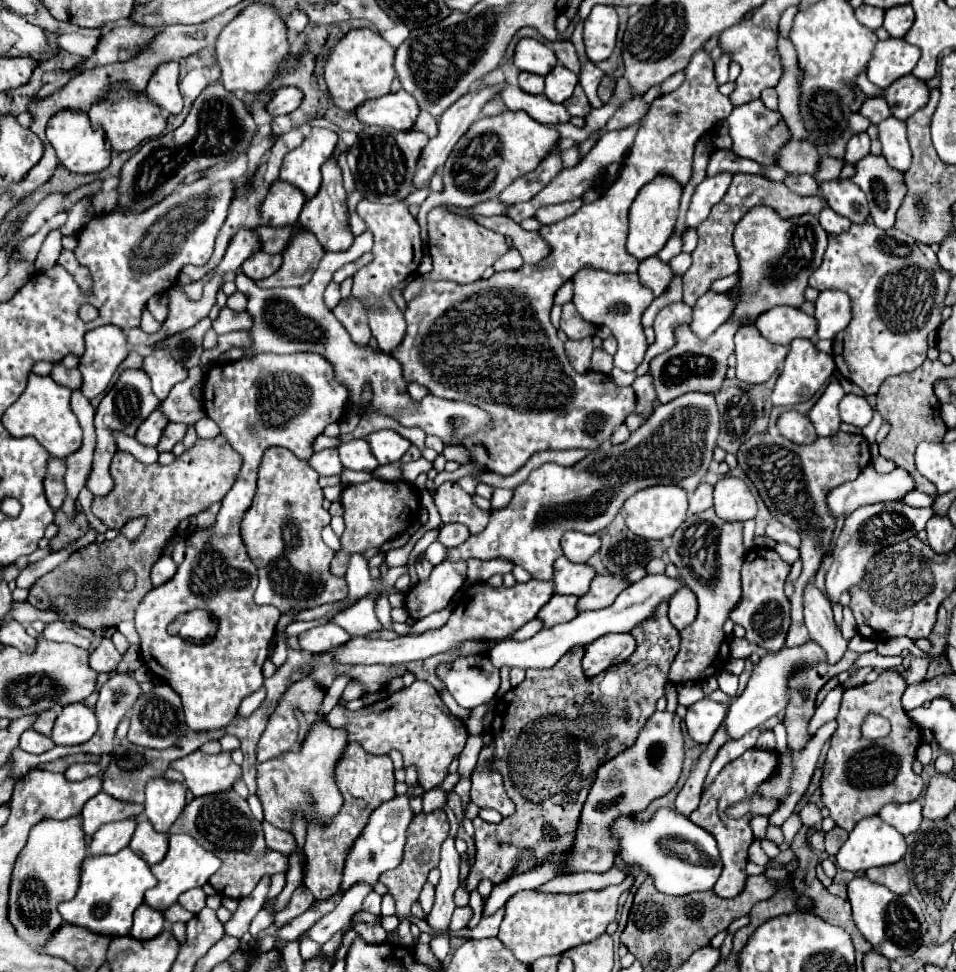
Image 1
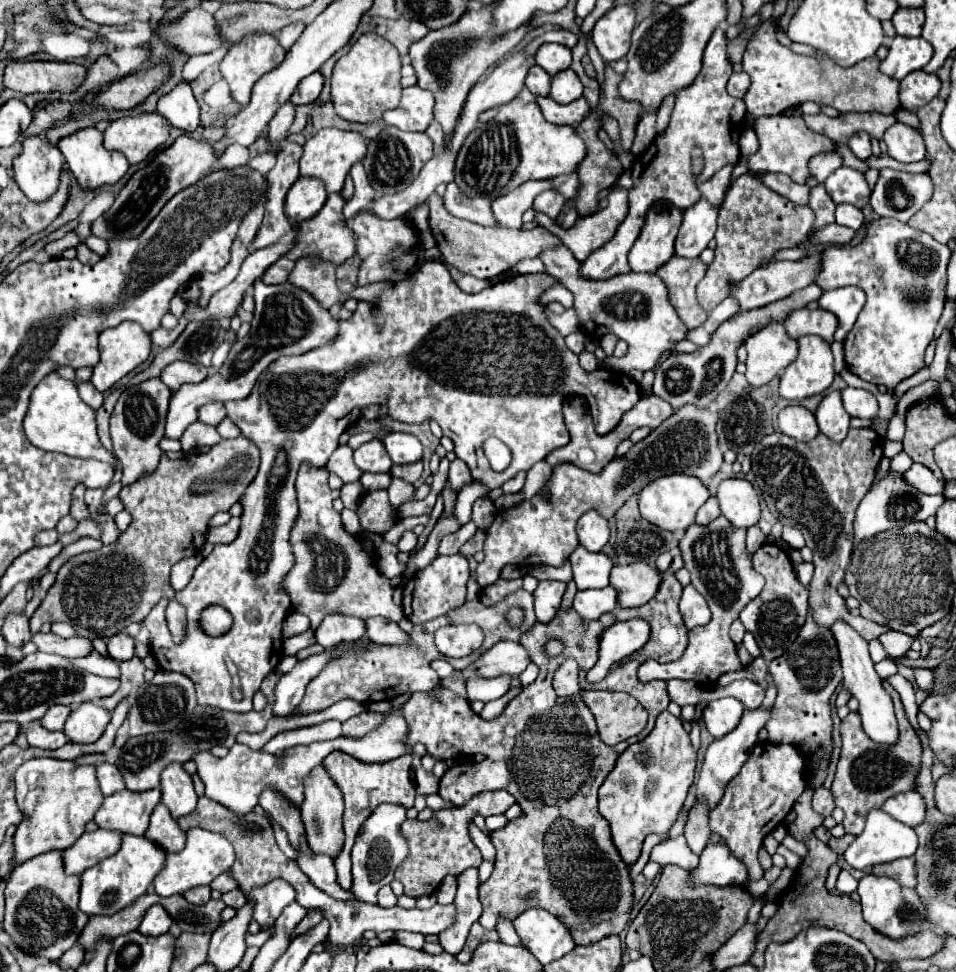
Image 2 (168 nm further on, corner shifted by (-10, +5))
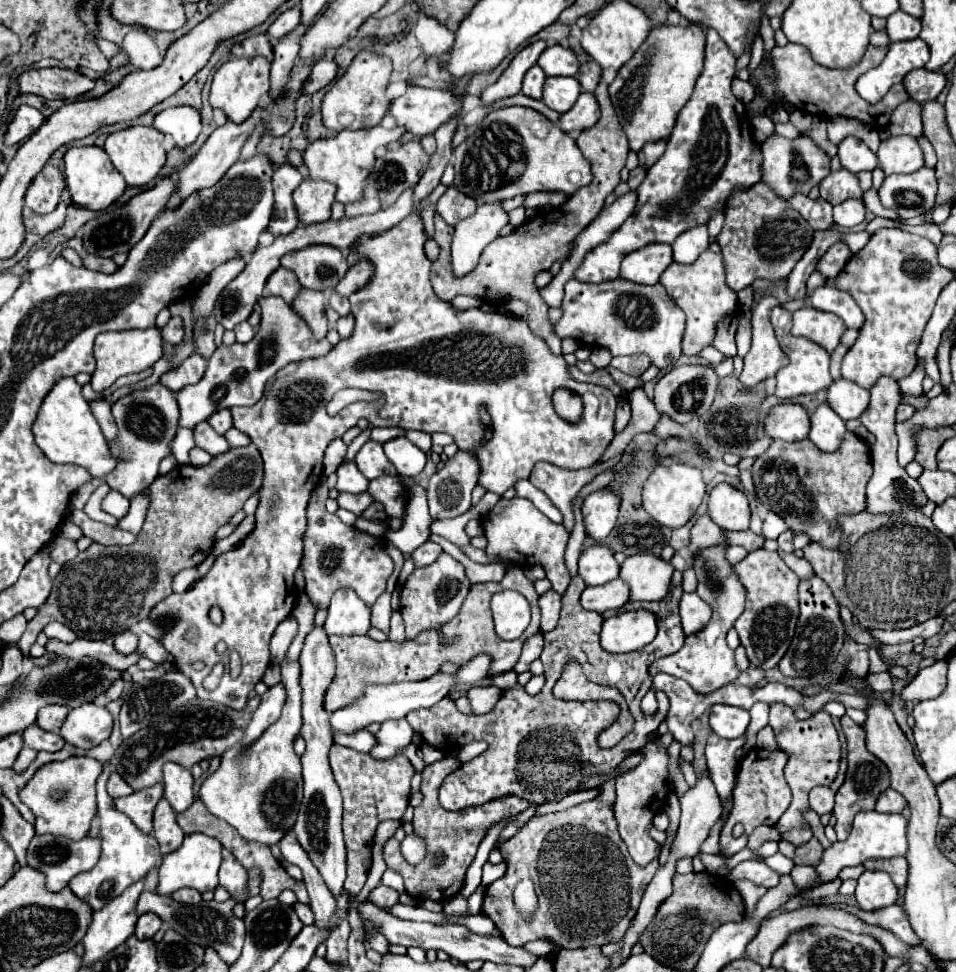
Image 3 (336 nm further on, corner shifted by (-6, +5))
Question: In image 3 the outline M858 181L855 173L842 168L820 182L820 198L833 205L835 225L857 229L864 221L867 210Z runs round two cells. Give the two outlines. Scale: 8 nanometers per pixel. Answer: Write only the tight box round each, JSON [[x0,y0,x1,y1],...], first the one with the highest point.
[[819,168,863,206],[833,198,866,229]]

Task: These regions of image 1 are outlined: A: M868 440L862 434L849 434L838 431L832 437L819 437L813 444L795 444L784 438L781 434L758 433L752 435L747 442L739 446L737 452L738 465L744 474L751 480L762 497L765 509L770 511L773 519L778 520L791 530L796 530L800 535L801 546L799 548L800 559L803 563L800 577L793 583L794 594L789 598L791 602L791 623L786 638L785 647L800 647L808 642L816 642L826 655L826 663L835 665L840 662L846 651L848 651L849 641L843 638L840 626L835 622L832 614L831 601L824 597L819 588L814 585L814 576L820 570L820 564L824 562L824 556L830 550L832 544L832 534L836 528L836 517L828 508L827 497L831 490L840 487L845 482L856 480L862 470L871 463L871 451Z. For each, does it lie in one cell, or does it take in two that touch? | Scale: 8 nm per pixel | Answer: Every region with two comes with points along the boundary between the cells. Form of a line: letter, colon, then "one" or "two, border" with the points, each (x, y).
A: two, border (812, 583), (804, 589), (802, 597), (803, 621), (811, 640)

